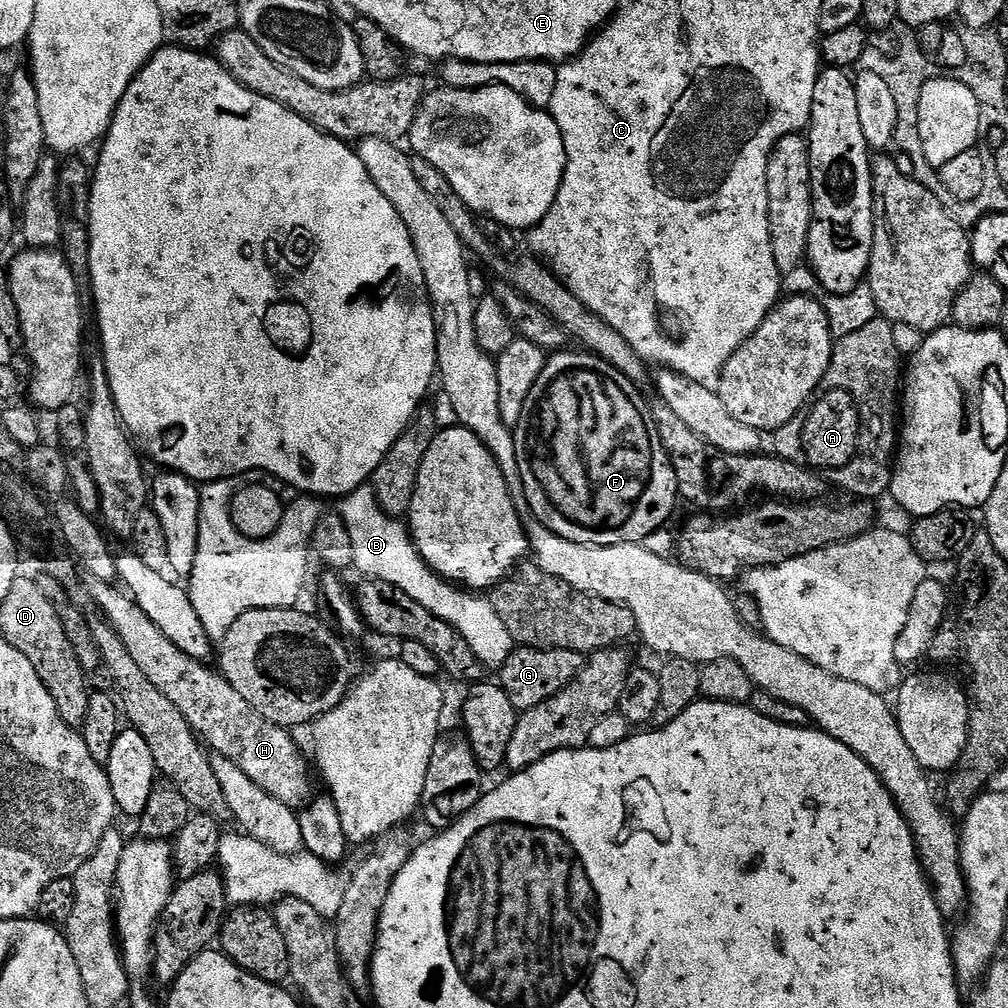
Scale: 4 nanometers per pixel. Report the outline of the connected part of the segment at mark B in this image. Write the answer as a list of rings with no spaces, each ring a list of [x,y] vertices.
[[[365,486],[354,490],[349,496],[339,501],[338,513],[344,519],[346,530],[353,539],[354,568],[361,572],[361,577],[370,580],[390,582],[390,586],[398,586],[402,594],[410,594],[414,602],[426,606],[430,614],[442,618],[466,642],[470,642],[470,650],[480,659],[480,663],[488,670],[499,670],[510,658],[514,642],[510,638],[510,630],[506,630],[502,618],[498,618],[498,610],[494,610],[491,599],[473,594],[468,590],[461,590],[455,584],[433,572],[431,566],[418,554],[412,534],[397,517],[388,516],[379,505],[375,490]]]

